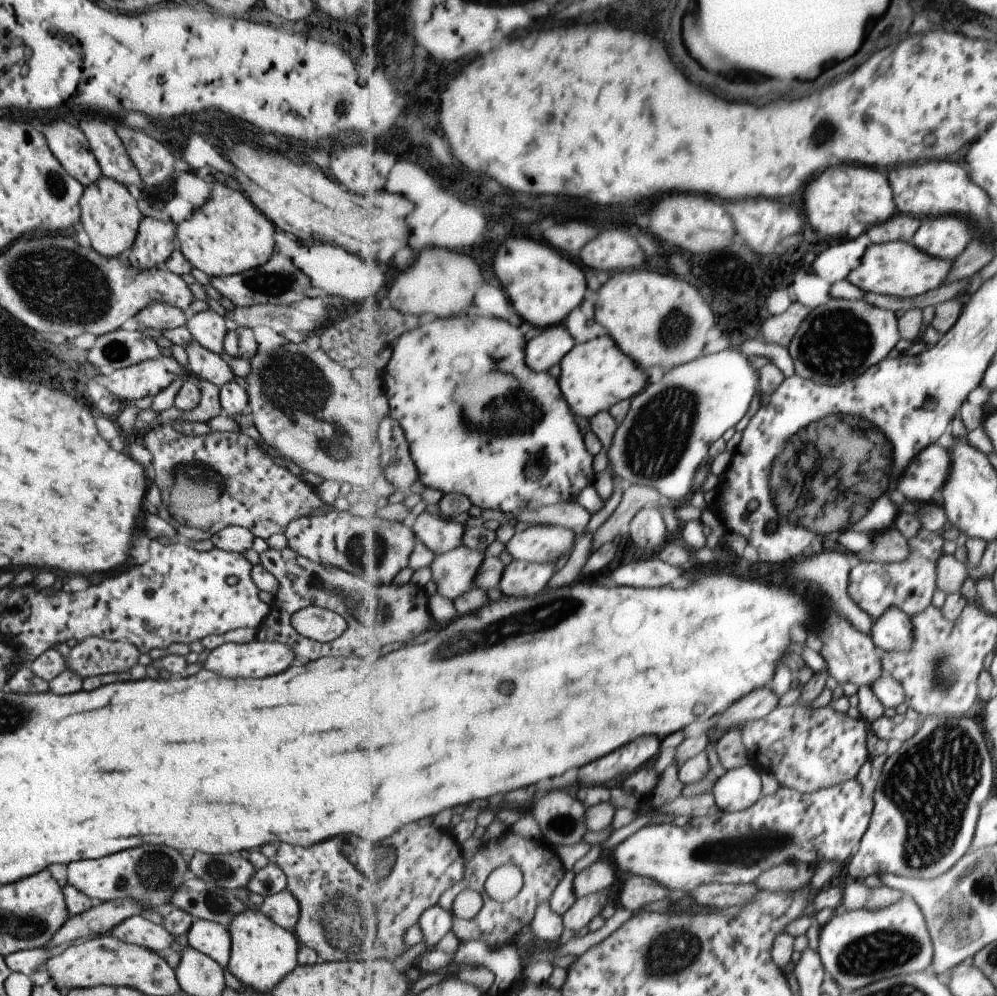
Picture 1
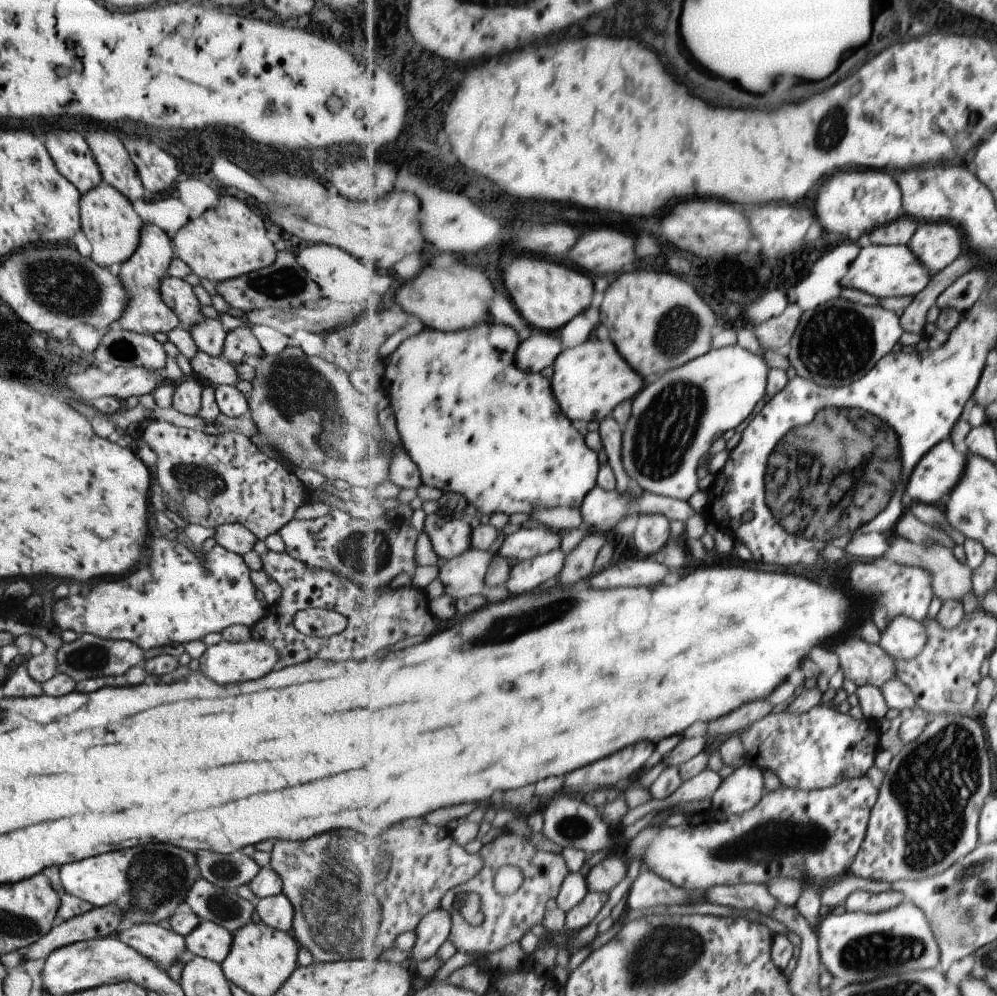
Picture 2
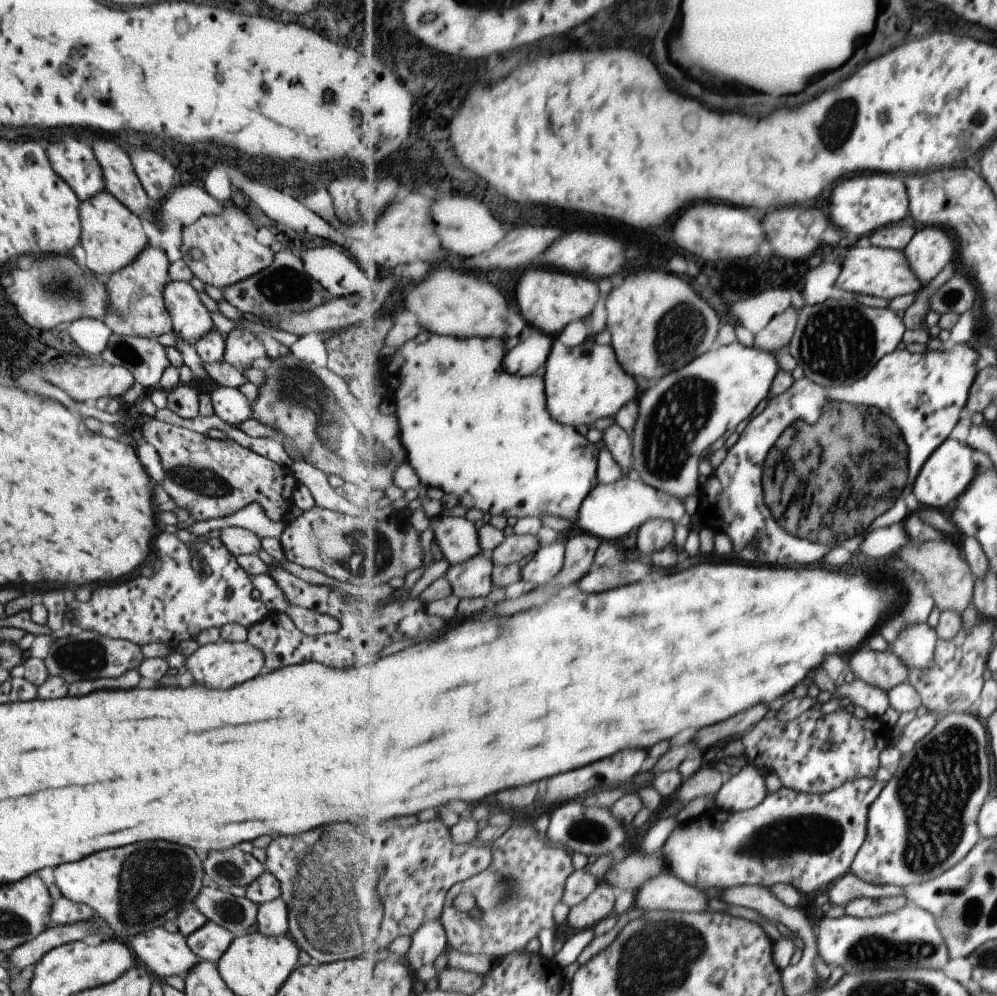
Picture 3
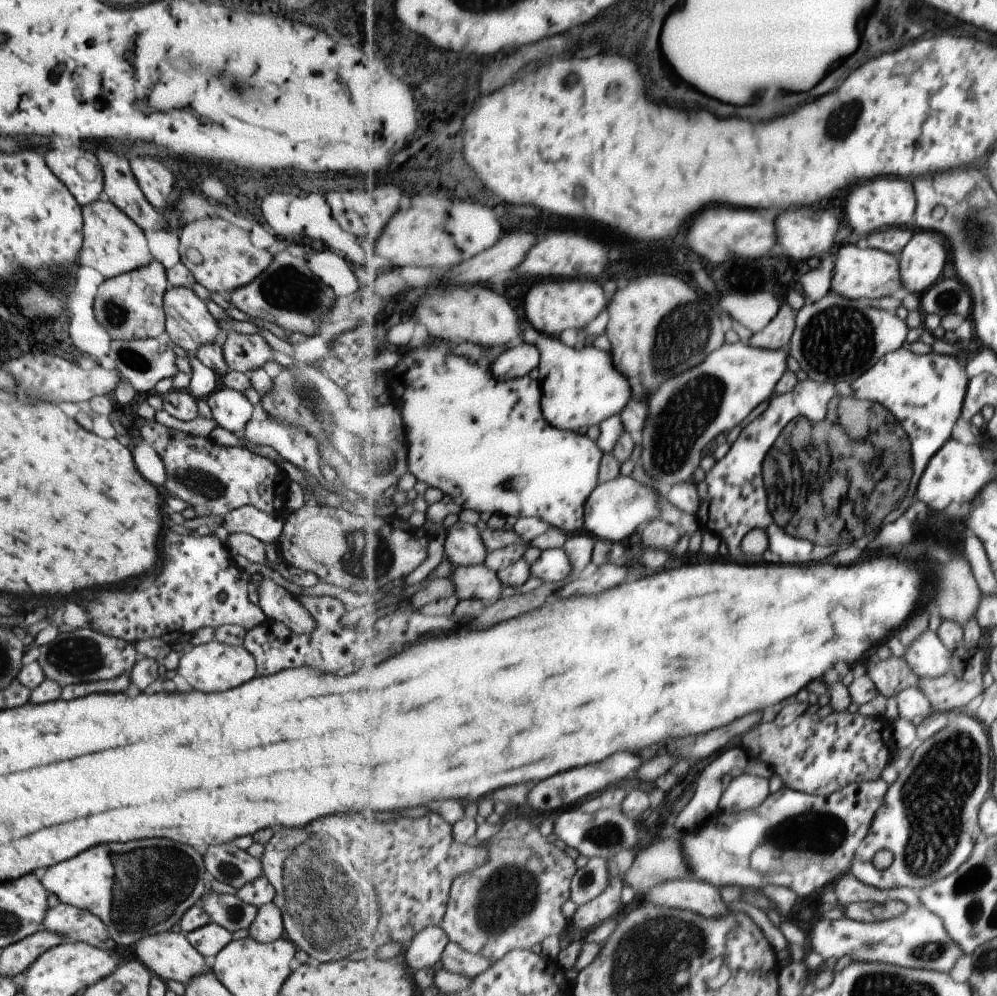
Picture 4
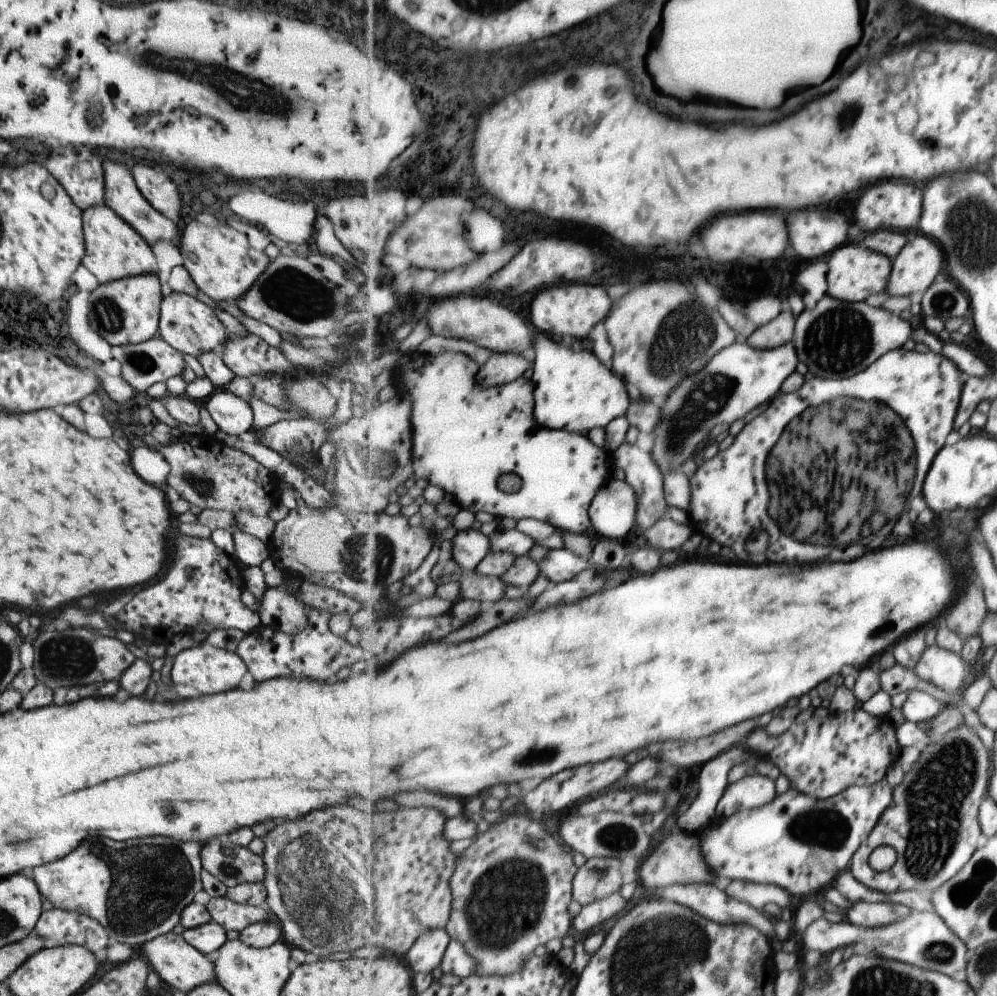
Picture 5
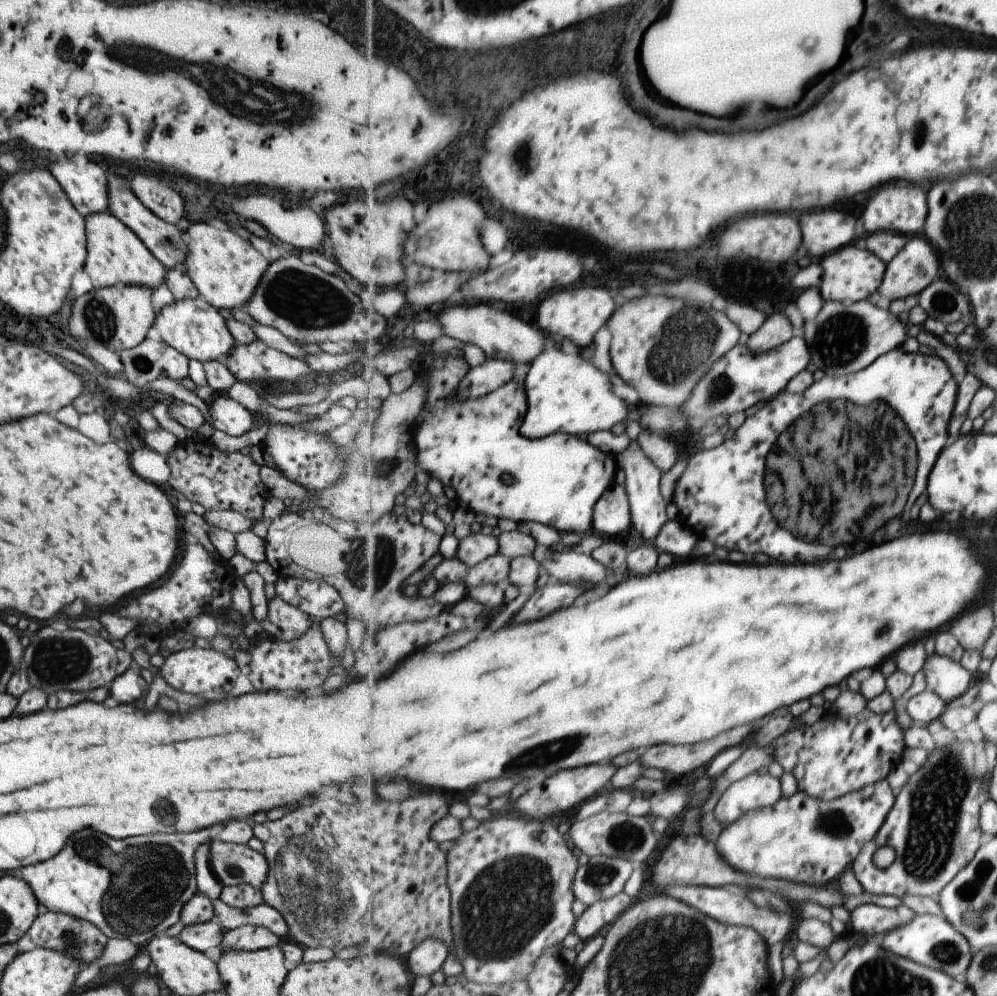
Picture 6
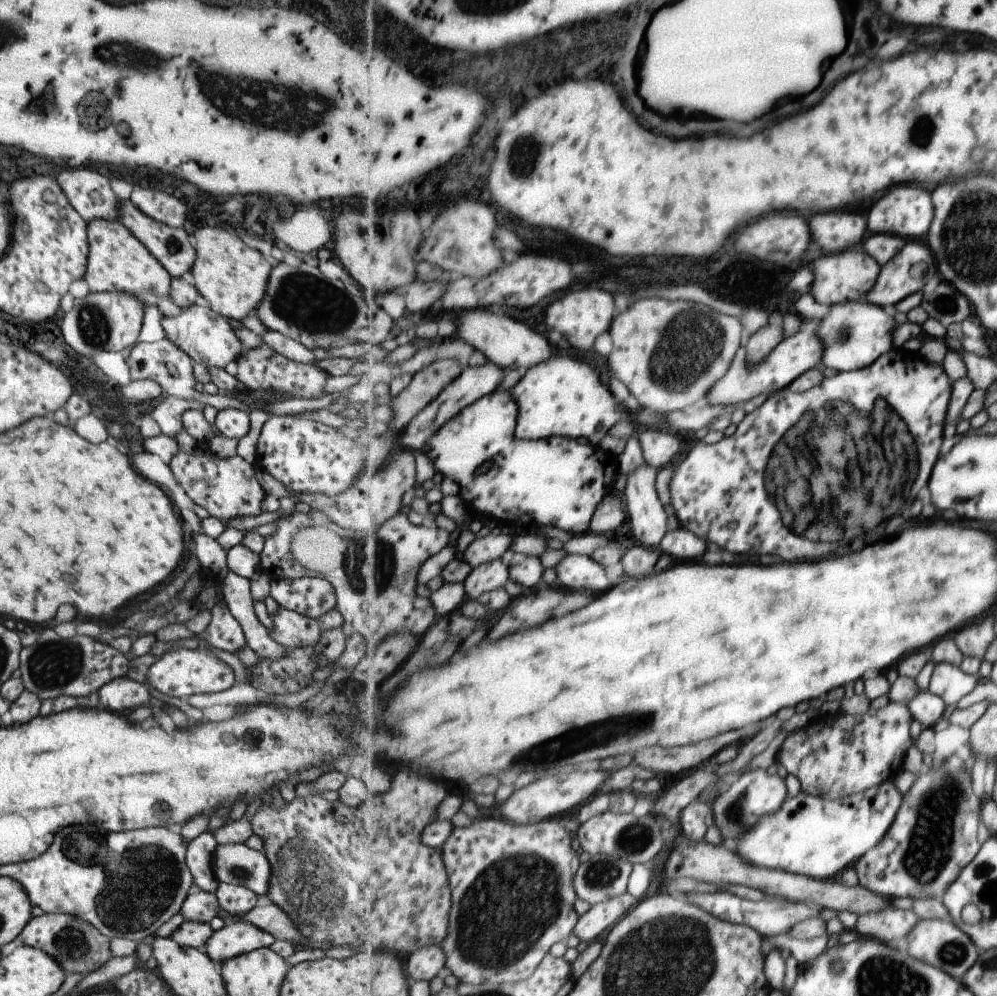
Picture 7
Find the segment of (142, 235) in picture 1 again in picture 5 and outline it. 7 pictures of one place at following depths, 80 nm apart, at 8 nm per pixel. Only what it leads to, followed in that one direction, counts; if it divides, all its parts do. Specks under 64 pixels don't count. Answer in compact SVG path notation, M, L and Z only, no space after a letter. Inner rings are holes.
M158 273L138 274L103 282L91 291L88 299L89 326L111 347L143 342L158 332L162 297Z

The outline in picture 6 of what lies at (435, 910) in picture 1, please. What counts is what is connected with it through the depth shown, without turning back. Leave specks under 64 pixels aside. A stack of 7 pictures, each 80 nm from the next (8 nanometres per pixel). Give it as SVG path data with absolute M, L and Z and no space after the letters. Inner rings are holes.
M427 938L407 957L409 970L415 974L415 978L430 977L443 969L449 954L449 948L439 938Z

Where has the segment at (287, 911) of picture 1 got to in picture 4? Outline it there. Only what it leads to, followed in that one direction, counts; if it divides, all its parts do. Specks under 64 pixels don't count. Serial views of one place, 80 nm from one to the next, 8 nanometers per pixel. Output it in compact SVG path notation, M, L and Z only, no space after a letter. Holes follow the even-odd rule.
M269 901L257 908L255 918L247 930L248 936L258 943L273 942L283 937L282 914L277 905Z

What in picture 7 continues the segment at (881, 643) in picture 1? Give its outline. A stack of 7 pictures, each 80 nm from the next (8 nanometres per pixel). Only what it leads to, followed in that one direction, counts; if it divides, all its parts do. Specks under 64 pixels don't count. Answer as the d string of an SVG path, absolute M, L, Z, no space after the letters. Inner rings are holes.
M937 664L930 680L929 691L939 696L946 705L956 705L961 698L973 692L979 685L980 676L965 674L960 666Z

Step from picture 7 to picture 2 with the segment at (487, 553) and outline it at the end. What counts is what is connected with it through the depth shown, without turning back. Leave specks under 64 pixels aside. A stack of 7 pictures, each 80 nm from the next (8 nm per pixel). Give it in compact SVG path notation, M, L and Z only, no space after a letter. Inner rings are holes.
M439 512L427 515L423 532L439 559L452 559L472 546L472 528L467 519L443 517Z

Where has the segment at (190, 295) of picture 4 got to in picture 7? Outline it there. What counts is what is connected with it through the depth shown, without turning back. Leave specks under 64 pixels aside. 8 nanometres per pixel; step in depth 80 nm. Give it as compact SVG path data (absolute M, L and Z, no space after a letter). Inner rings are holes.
M202 299L191 306L181 308L177 316L160 316L159 329L160 334L169 342L173 342L177 348L181 348L193 363L208 369L223 369L229 362L235 363L237 358L241 358L241 354L245 354L245 348L227 324L227 319L210 310Z

